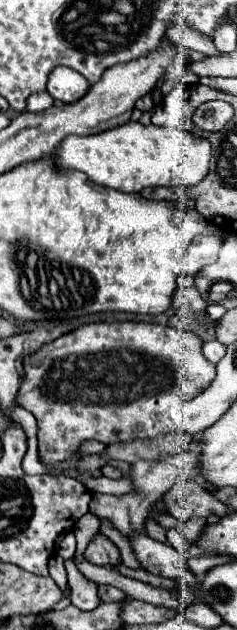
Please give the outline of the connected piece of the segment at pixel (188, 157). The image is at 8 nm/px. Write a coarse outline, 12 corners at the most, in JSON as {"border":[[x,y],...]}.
{"border":[[126,122],[68,136],[56,156],[136,194],[204,180],[210,144]]}

